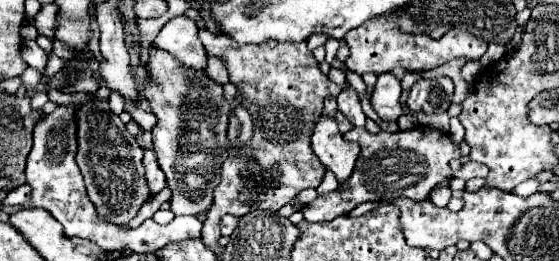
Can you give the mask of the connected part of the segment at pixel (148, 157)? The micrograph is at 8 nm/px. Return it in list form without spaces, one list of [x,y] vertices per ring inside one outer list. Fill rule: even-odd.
[[[152,148],[144,150],[142,164],[146,168],[146,184],[150,188],[150,196],[156,196],[158,192],[162,192],[166,188],[166,178],[164,178],[164,172],[160,170],[160,166],[156,162],[156,156],[154,156]]]

